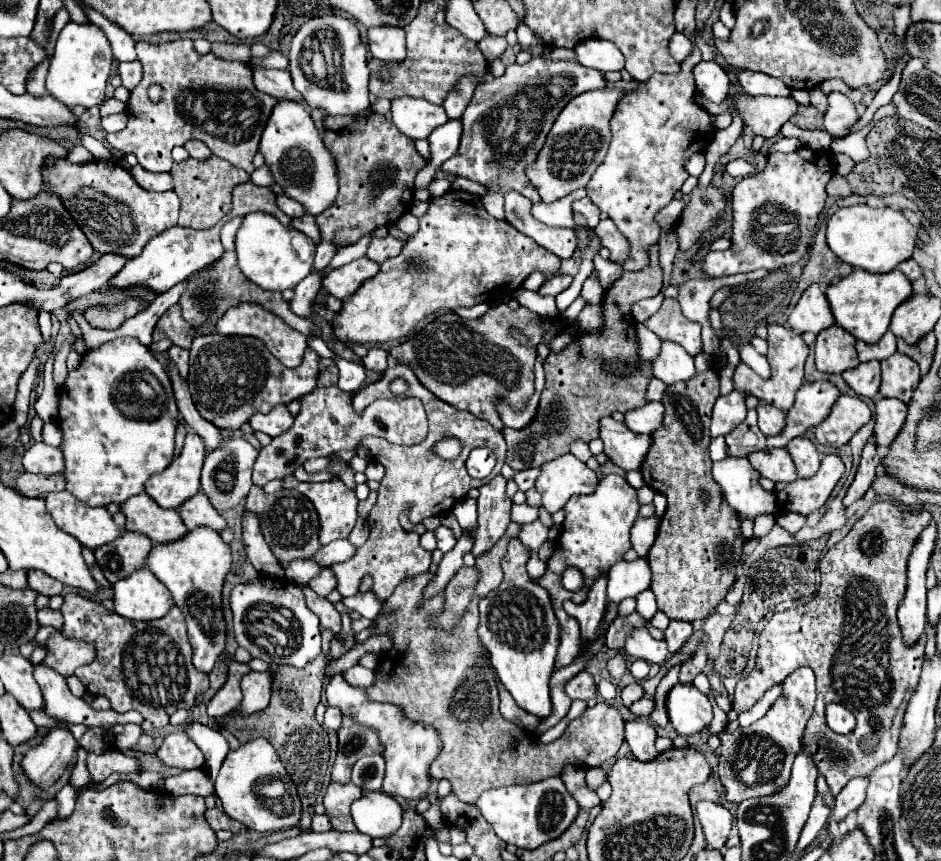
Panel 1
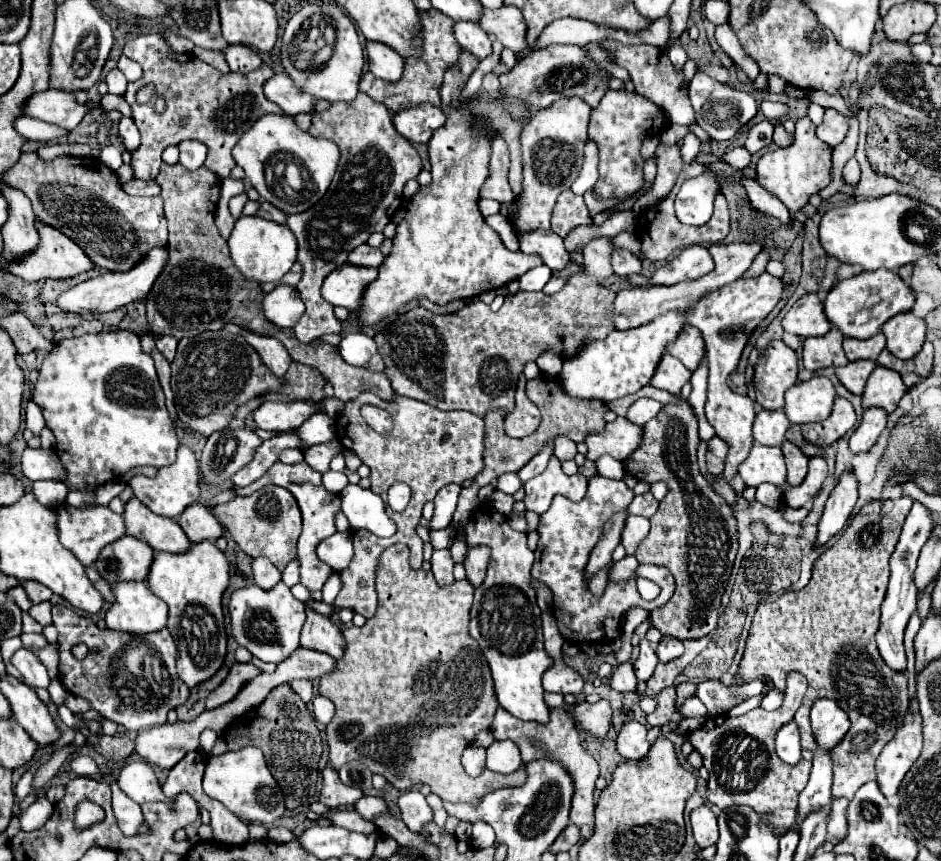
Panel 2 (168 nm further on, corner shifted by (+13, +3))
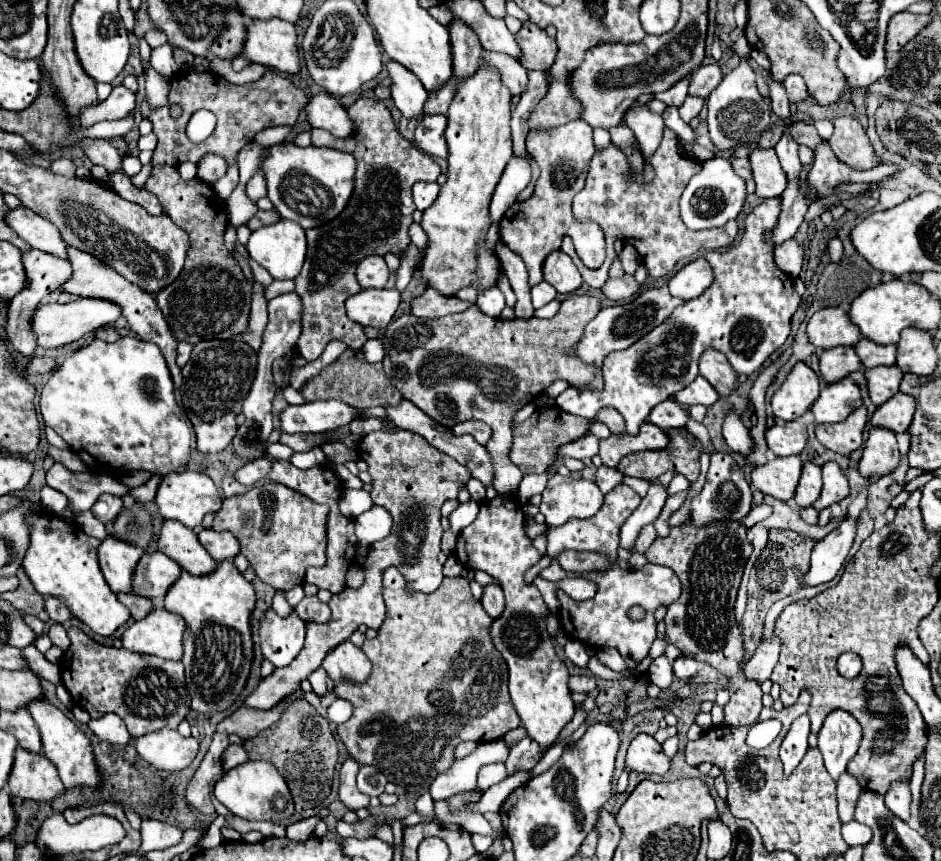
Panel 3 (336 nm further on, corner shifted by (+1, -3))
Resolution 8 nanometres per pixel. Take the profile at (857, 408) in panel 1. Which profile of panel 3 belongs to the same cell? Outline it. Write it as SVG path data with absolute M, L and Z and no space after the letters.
M859 407L841 423L817 425L815 435L827 449L841 455L849 455L851 451L861 447L865 423L867 423L867 409Z

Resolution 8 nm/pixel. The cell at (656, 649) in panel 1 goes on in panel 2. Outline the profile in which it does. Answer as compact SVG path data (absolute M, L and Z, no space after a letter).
M641 639L641 643L639 643L639 657L637 657L635 665L633 665L637 679L639 681L647 681L653 675L657 663L659 663L659 659L657 659L655 649L651 647L651 643L647 639Z

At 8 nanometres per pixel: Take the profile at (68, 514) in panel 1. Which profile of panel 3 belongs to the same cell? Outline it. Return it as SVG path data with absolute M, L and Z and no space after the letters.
M107 537L99 547L99 563L105 575L105 581L113 589L113 593L133 593L131 575L135 571L135 563L139 563L143 551L123 543L119 539Z

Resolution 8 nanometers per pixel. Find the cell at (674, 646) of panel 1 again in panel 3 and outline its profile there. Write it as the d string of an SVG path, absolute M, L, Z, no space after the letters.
M681 655L679 659L675 659L673 667L675 667L675 677L677 679L687 679L687 677L693 677L697 673L699 663L695 659L691 659L691 657Z

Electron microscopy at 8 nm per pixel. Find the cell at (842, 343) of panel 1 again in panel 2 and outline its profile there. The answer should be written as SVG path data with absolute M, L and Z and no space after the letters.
M831 329L823 337L807 337L803 343L803 365L809 371L823 367L841 367L847 365L847 357L841 347L843 335L837 329Z

